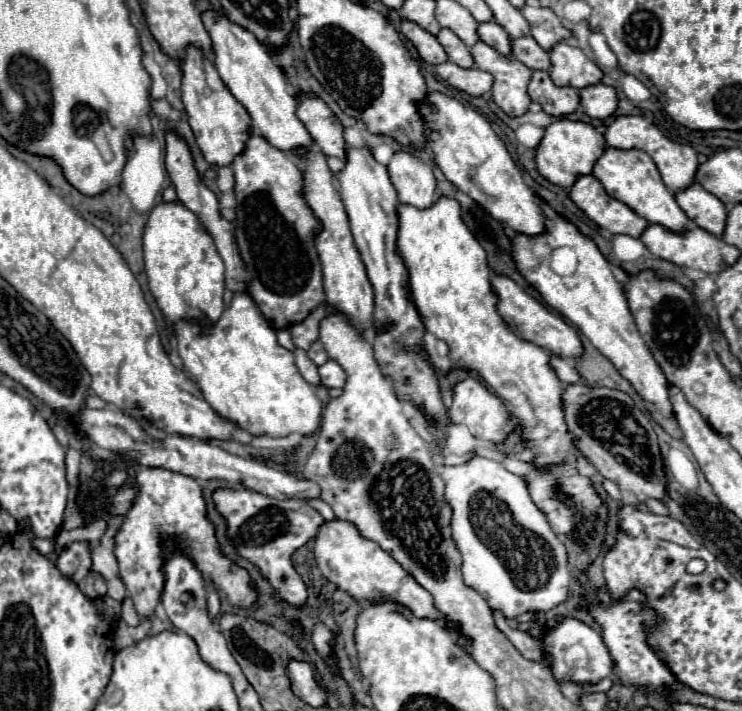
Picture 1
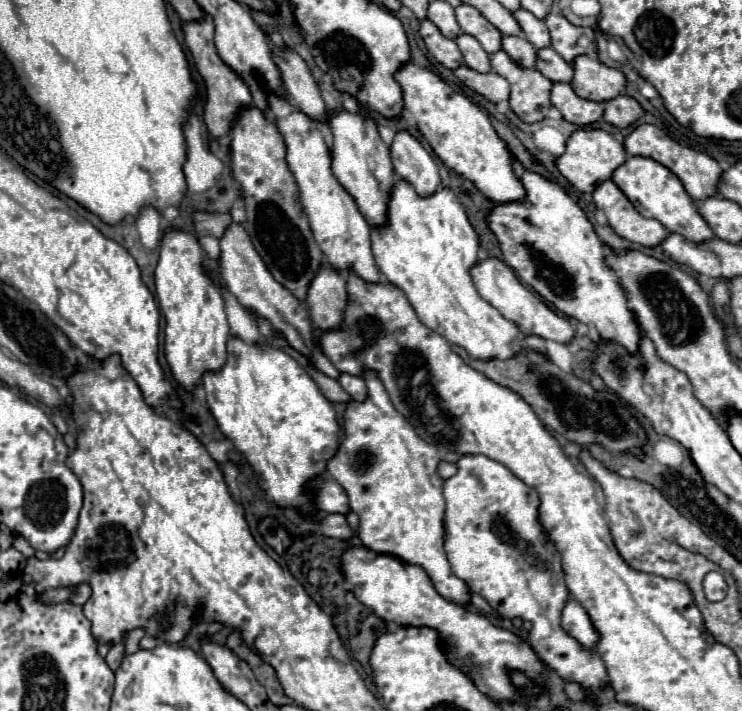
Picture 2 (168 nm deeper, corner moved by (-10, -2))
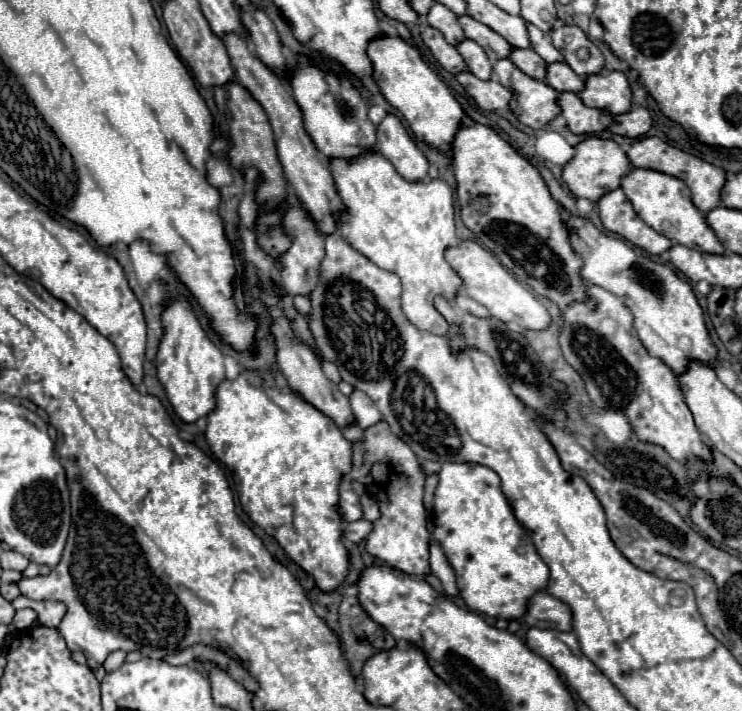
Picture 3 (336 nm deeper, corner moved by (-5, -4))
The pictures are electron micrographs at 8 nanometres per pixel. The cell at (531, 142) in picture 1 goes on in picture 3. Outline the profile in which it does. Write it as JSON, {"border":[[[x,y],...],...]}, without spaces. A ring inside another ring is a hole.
{"border":[[[545,132],[535,142],[537,154],[553,164],[565,166],[565,162],[573,156],[573,146],[567,144],[567,140],[557,132]]]}

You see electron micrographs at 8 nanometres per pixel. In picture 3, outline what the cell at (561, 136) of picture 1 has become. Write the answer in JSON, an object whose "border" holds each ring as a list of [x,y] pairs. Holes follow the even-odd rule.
{"border":[[[589,136],[585,140],[581,140],[575,146],[575,154],[571,158],[571,162],[567,162],[567,166],[561,172],[563,182],[567,184],[567,188],[577,196],[577,198],[587,198],[587,200],[599,200],[605,192],[615,190],[621,182],[621,178],[631,170],[631,164],[625,156],[625,152],[617,146],[617,142],[613,140],[605,140],[599,136]]]}

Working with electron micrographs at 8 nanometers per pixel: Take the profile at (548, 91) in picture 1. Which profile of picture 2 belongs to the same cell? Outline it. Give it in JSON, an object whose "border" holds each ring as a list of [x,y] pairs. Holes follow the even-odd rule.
{"border":[[[564,82],[554,84],[552,106],[556,106],[562,112],[564,120],[578,126],[588,126],[590,122],[598,122],[604,114],[604,106],[600,102],[592,102],[576,96],[572,86]]]}

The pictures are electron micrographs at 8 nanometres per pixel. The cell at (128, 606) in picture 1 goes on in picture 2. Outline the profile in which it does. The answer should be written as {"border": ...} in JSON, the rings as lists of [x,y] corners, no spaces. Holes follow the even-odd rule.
{"border":[[[136,628],[136,630],[132,630],[128,634],[128,638],[126,638],[126,654],[134,654],[134,652],[140,650],[142,636],[144,636],[144,630],[140,630],[140,628]]]}

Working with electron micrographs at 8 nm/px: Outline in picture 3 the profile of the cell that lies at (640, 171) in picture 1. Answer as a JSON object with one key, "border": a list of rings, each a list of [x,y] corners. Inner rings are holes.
{"border":[[[633,168],[629,174],[623,176],[621,188],[625,190],[627,198],[631,198],[631,204],[635,206],[635,212],[639,214],[639,218],[645,224],[649,224],[653,230],[657,230],[659,234],[669,238],[671,242],[683,244],[687,248],[703,250],[709,254],[725,252],[725,248],[717,240],[715,232],[707,226],[703,214],[693,206],[689,188],[685,186],[683,180],[663,174],[663,172],[657,172],[657,170],[649,170],[649,168]]]}

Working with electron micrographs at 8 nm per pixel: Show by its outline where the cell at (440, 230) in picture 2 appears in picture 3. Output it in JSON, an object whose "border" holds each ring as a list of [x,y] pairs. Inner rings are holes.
{"border":[[[375,150],[351,162],[331,160],[331,172],[347,208],[347,212],[339,216],[343,236],[373,264],[401,278],[401,306],[413,326],[437,336],[447,336],[449,322],[439,316],[433,302],[437,296],[453,300],[463,288],[463,280],[445,260],[445,250],[459,246],[451,188],[443,180],[407,182],[395,166]]]}

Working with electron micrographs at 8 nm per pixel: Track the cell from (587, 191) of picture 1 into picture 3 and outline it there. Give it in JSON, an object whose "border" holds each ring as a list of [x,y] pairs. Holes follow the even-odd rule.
{"border":[[[615,188],[607,194],[603,194],[597,200],[599,208],[599,218],[601,224],[609,230],[619,234],[621,238],[629,240],[631,244],[643,248],[649,254],[661,254],[669,250],[671,240],[665,238],[663,234],[655,232],[651,226],[647,226],[633,210],[631,202],[623,194],[621,188]]]}

